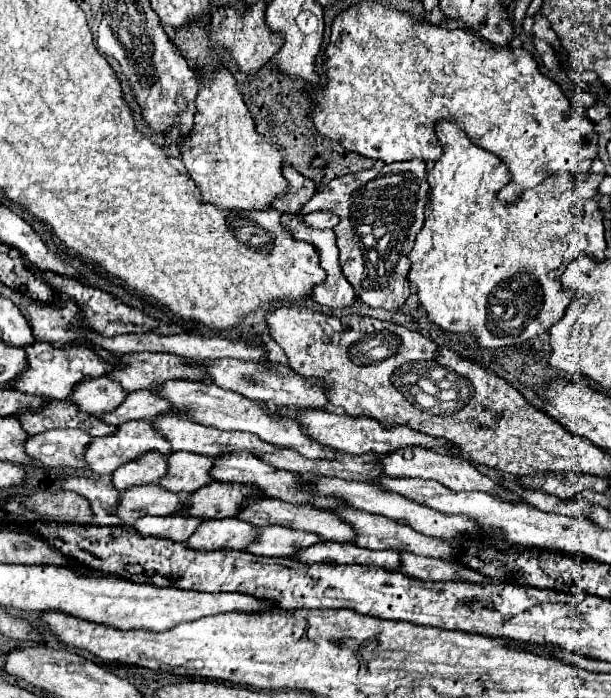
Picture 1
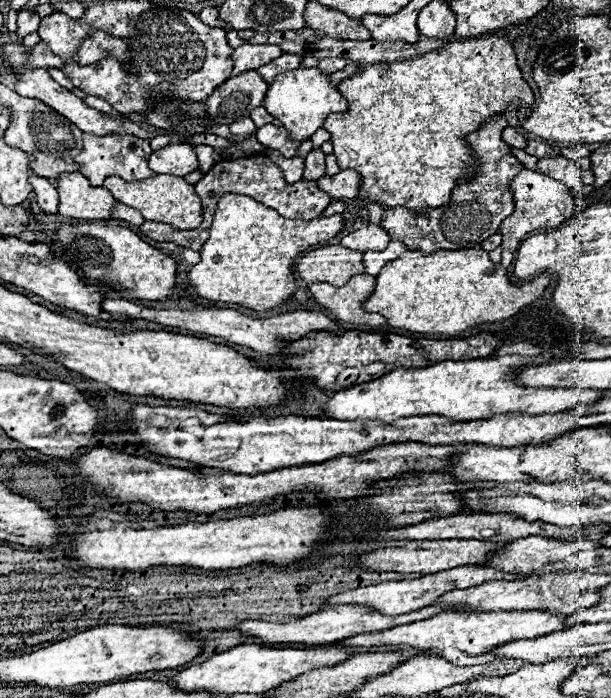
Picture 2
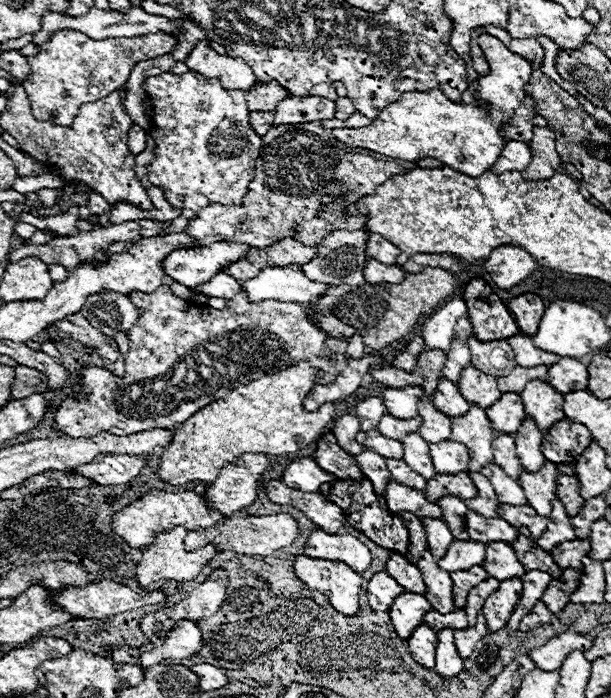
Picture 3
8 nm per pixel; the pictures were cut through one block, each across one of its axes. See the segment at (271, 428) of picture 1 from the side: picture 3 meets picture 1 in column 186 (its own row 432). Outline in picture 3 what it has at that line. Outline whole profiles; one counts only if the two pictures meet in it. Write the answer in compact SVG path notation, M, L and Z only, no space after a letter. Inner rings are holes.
M384 414L382 420L378 422L378 432L382 432L382 436L390 436L390 438L396 438L396 440L402 440L402 436L410 434L410 432L418 432L418 428L422 426L422 418L420 416L414 416L414 418L408 418L408 420L398 420L390 414Z

